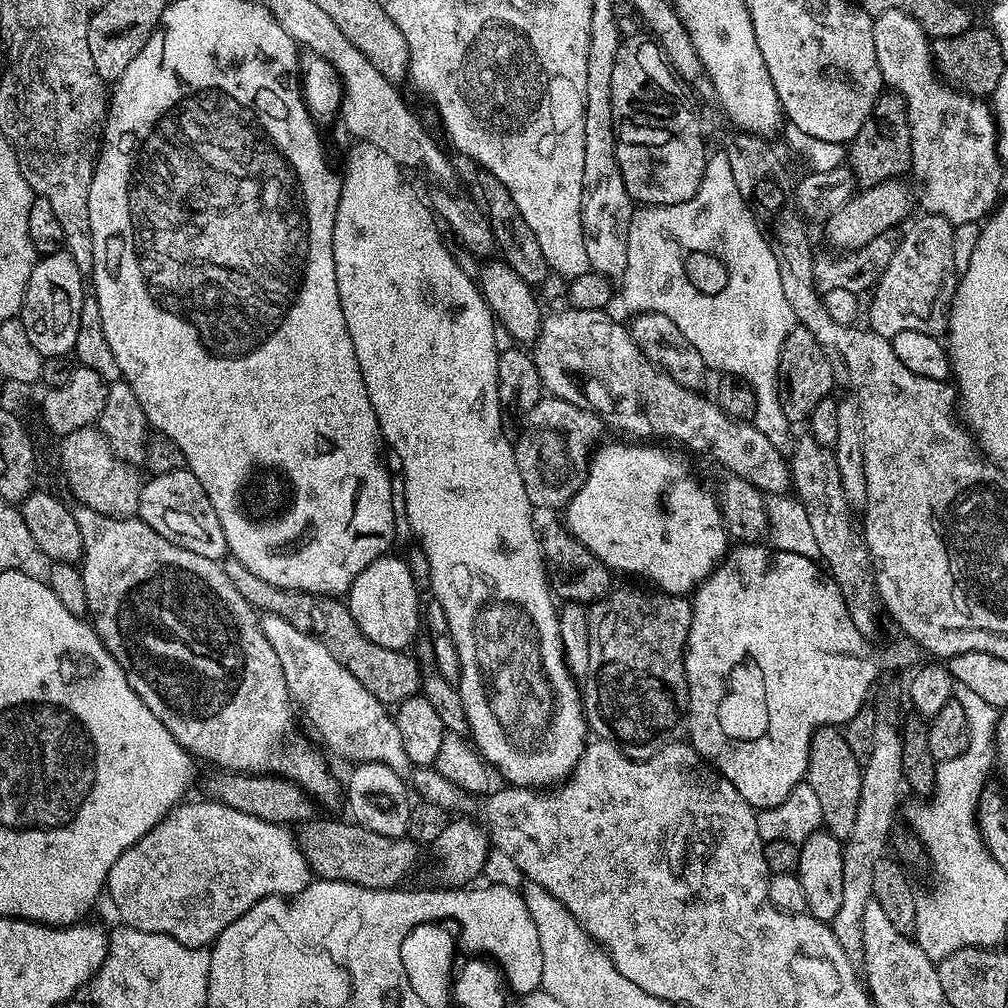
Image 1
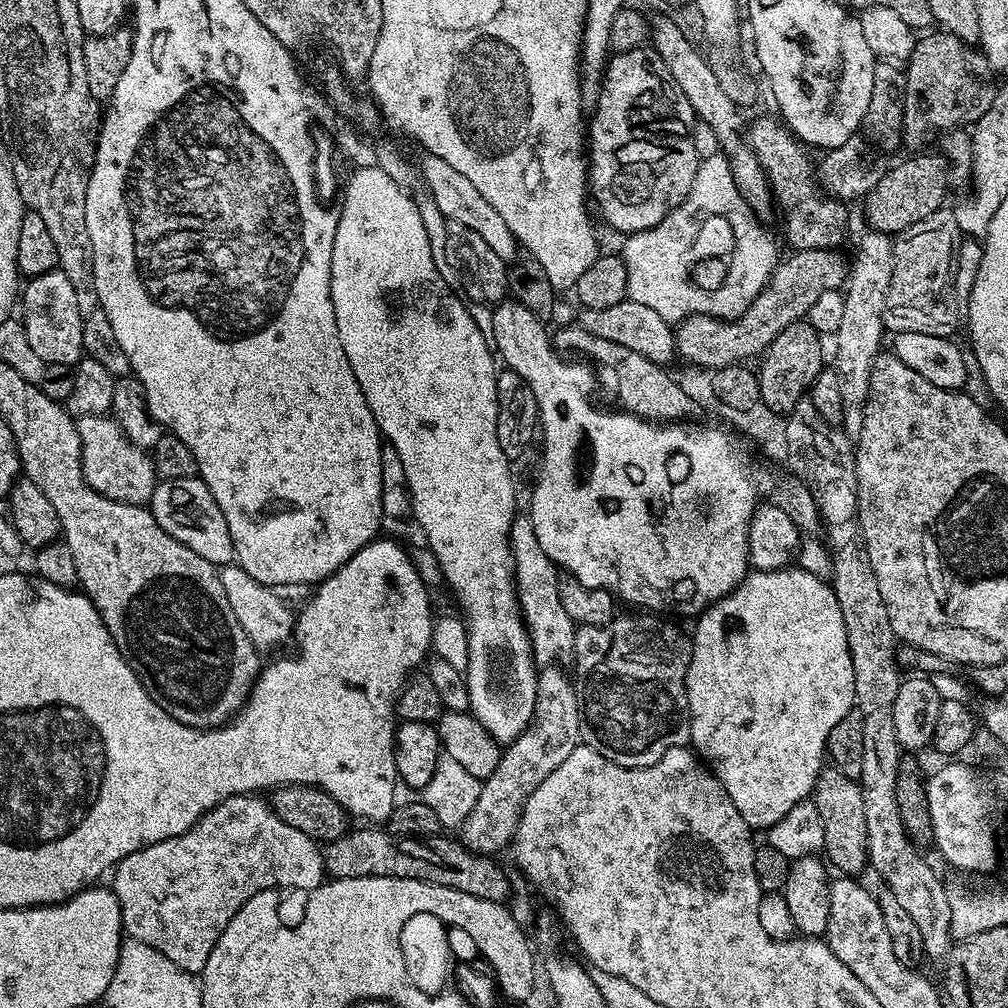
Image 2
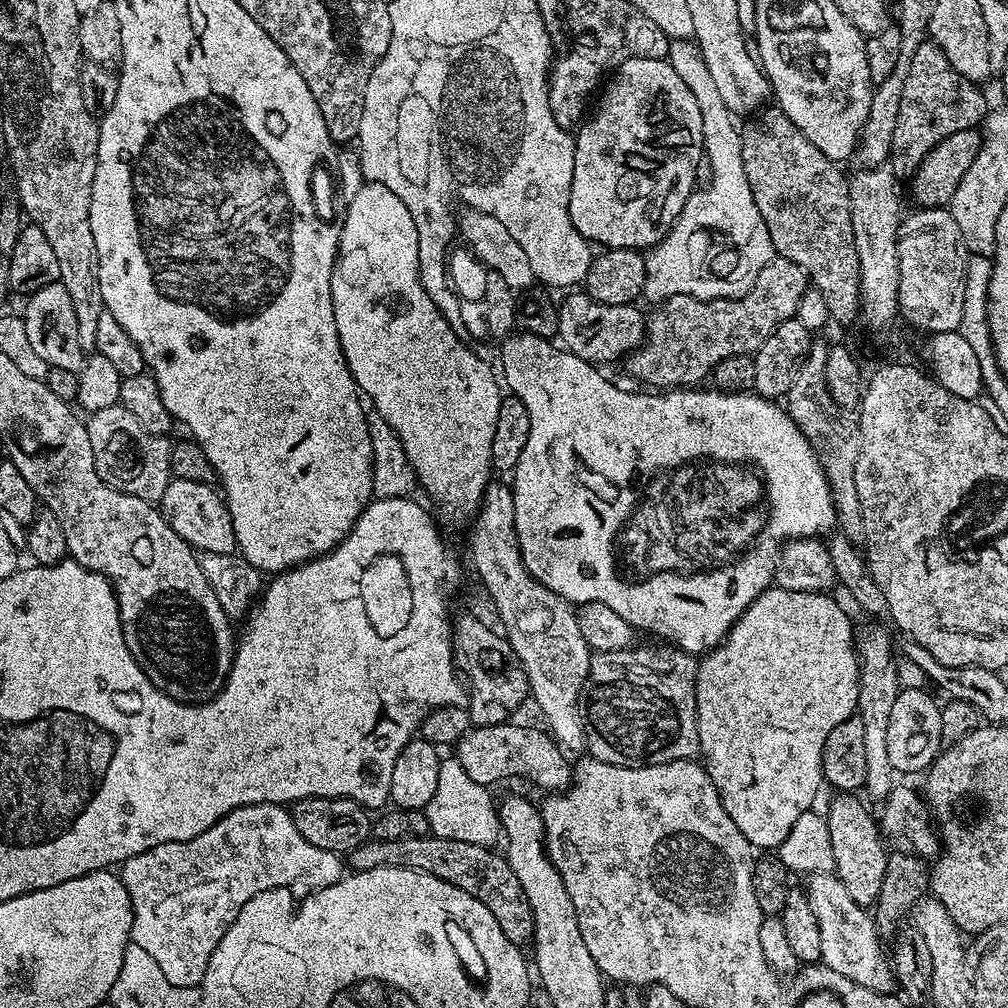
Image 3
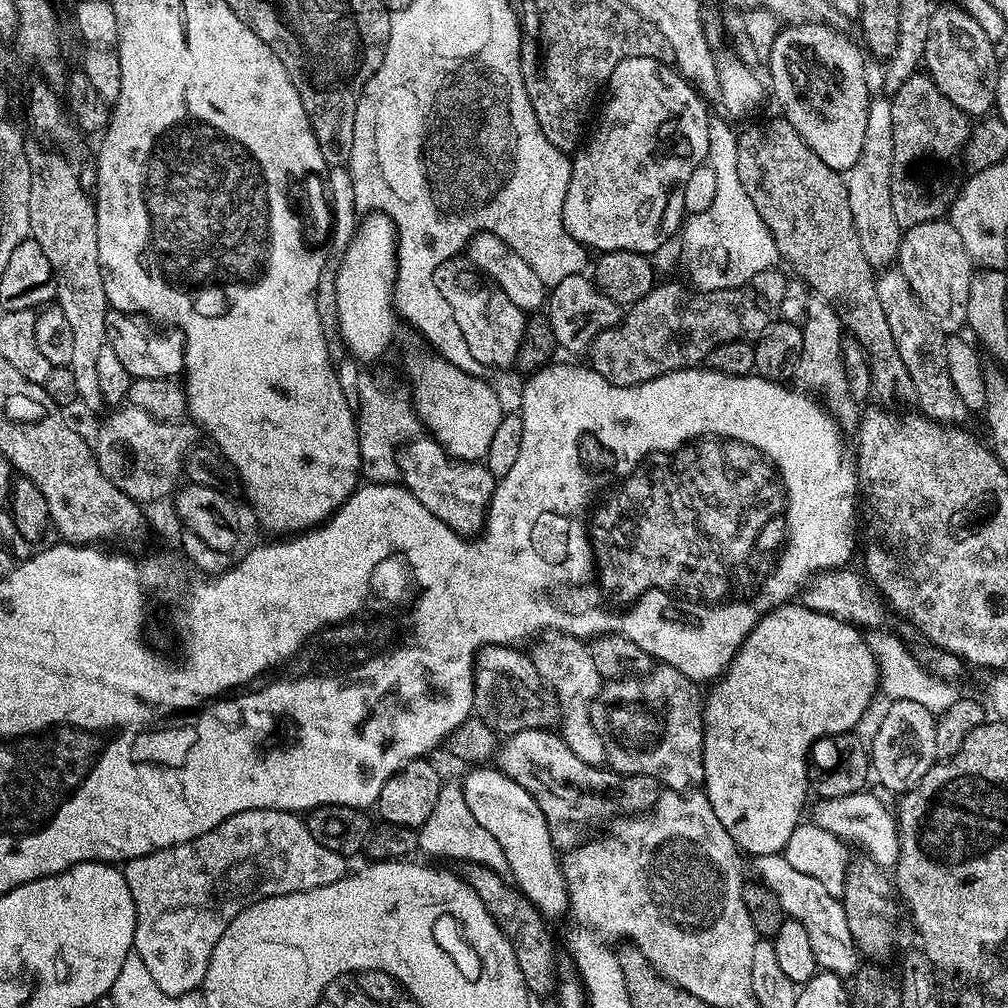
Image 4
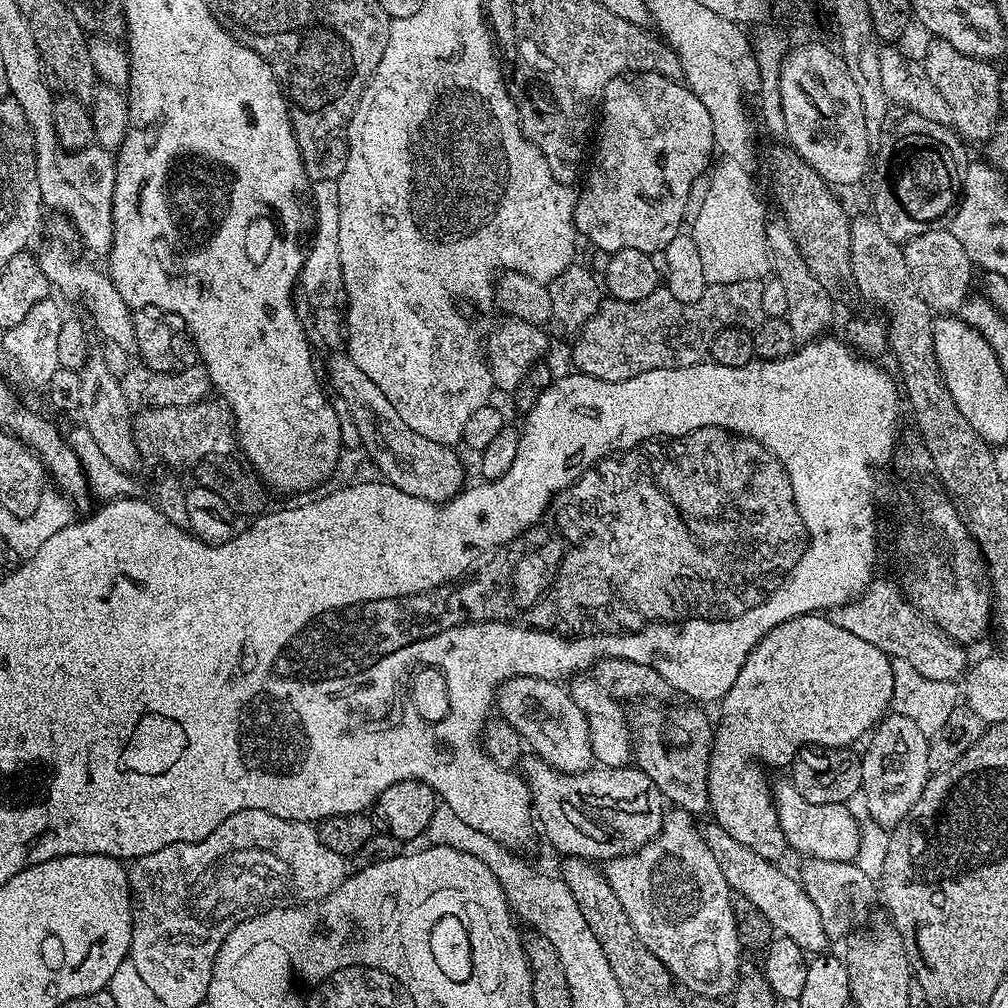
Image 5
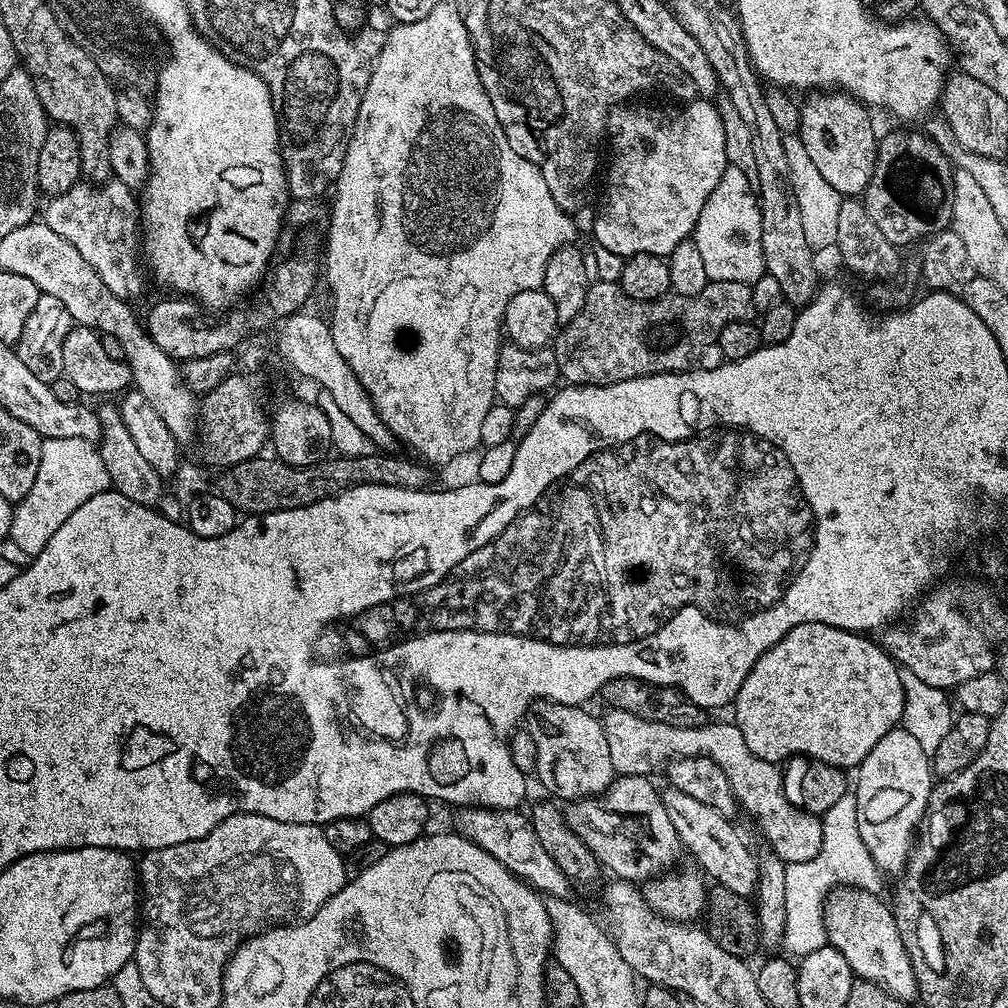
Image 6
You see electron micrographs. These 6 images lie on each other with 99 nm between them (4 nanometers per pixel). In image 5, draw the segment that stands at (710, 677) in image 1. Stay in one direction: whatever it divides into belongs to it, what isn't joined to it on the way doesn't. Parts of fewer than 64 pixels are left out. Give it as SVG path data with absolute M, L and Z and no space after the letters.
M824 614L795 616L770 630L750 650L734 686L719 701L720 724L715 725L712 757L708 771L708 807L710 816L730 838L738 838L742 846L769 858L780 858L786 852L784 835L779 828L773 789L764 776L752 768L752 760L780 768L791 765L802 748L846 748L855 745L859 736L867 737L884 719L892 703L894 674L892 660L878 646L870 646L863 638L834 626Z

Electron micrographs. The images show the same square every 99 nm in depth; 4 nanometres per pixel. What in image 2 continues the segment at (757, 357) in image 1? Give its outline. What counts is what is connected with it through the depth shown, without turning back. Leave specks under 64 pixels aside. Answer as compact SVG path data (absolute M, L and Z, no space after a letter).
M689 200L682 201L672 213L656 228L631 233L627 237L628 252L628 295L627 299L642 302L642 306L650 306L669 324L679 325L681 320L690 316L719 316L726 320L735 320L758 298L760 291L768 284L765 276L730 276L730 284L724 286L724 294L714 292L694 292L688 288L688 278L692 278L692 266L700 264L698 254L686 256L688 234L690 234L690 214L698 214L692 210Z

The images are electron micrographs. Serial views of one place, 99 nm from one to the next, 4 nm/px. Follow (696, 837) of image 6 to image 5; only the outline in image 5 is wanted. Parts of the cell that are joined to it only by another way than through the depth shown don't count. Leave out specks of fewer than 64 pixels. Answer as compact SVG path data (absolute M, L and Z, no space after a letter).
M709 823L709 828L703 829L704 841L710 846L714 858L718 858L718 867L722 869L722 878L726 878L729 889L735 895L746 898L766 914L770 926L781 936L788 936L798 946L803 948L805 953L820 954L830 944L829 937L824 935L824 927L818 914L818 906L806 894L803 884L795 875L783 872L779 863L773 862L769 857L762 854L754 854L738 838L730 838L726 830L722 830L719 824Z

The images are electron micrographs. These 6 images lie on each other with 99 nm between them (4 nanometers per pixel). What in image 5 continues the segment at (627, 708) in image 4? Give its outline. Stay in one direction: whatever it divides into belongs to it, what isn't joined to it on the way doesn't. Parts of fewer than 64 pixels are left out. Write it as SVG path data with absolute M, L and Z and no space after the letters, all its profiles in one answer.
M680 702L684 704L676 704L673 703L671 706L640 706L636 713L631 713L630 720L634 728L634 764L635 767L638 767L646 773L649 778L654 782L654 786L658 786L658 790L661 794L663 794L665 801L669 805L675 806L677 808L681 808L683 812L690 812L693 816L700 818L703 817L702 814L704 812L707 813L709 811L708 807L708 771L710 770L710 758L712 757L712 741L714 739L714 724L713 721L708 721L708 716L703 712L703 707L697 706L692 702Z

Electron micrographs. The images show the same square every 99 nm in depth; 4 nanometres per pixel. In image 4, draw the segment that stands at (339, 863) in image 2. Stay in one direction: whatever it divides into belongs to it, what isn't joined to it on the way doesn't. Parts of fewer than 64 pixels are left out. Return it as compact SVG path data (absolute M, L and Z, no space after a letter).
M464 864L462 875L474 890L474 894L482 898L486 910L510 942L518 958L518 970L522 970L522 978L529 993L533 997L551 997L558 987L558 975L556 976L556 946L552 942L552 932L548 929L549 921L541 916L539 910L521 894L520 889L501 873L481 864Z

